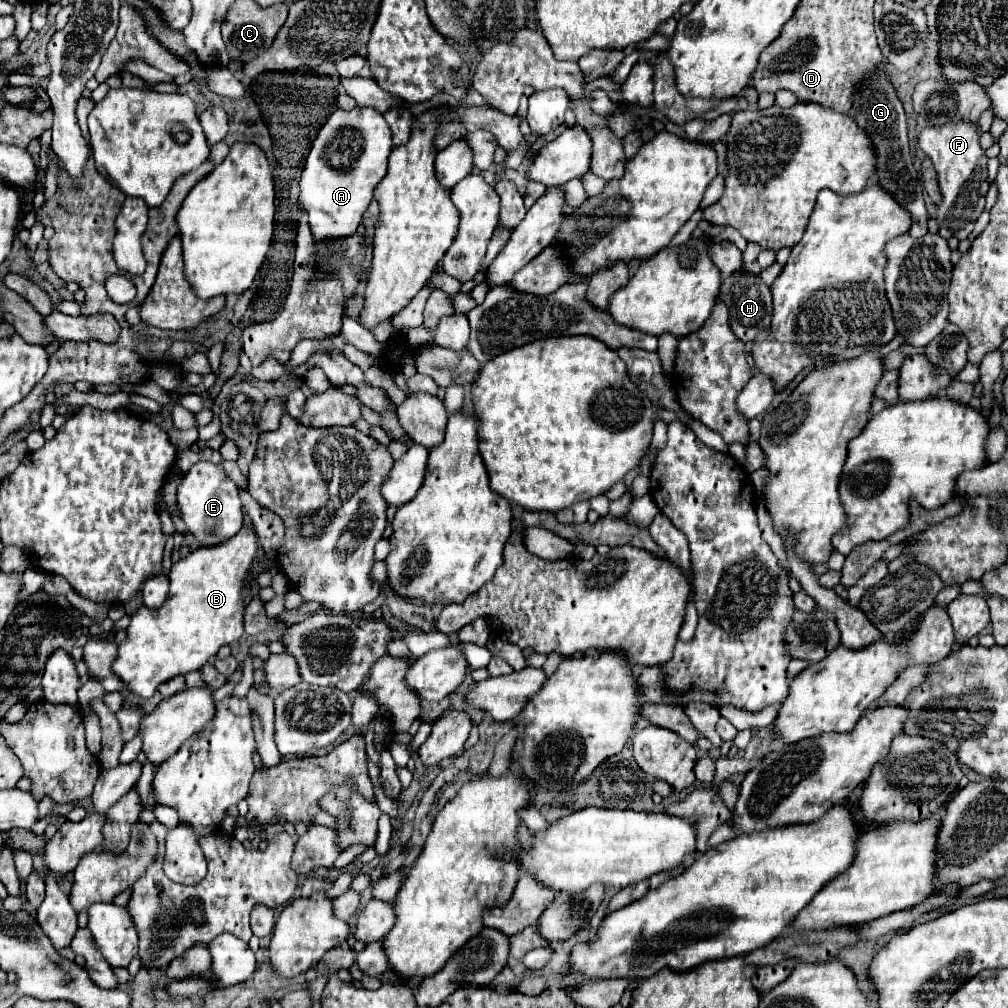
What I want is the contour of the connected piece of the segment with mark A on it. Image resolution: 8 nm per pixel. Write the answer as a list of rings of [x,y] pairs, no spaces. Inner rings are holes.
[[[353,107],[349,111],[337,109],[331,113],[327,123],[319,129],[313,147],[305,159],[301,181],[299,203],[309,215],[309,225],[315,239],[327,237],[347,237],[357,231],[363,213],[367,211],[375,185],[387,173],[387,157],[393,149],[391,127],[387,125],[383,113],[373,107]],[[335,141],[335,151],[341,151],[345,163],[341,169],[331,167],[325,153]]]

